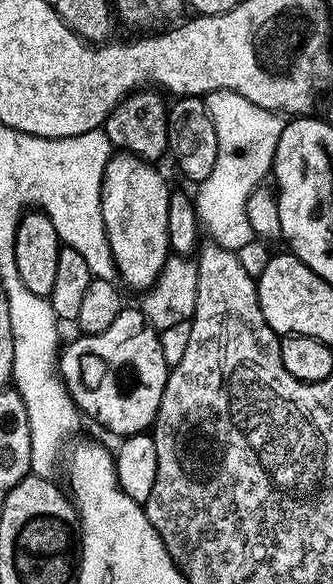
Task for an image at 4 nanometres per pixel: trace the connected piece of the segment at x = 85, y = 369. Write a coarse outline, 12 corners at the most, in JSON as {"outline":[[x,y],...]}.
{"outline":[[142,308],[62,346],[80,414],[116,438],[155,424],[169,367]]}

